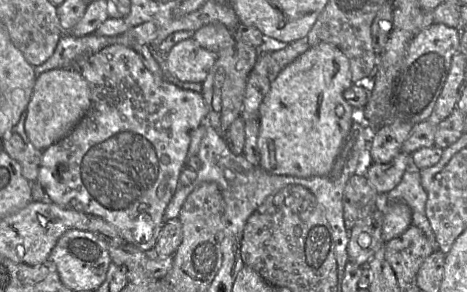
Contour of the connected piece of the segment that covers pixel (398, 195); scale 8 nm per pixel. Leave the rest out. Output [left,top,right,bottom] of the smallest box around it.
[387,166,439,250]

